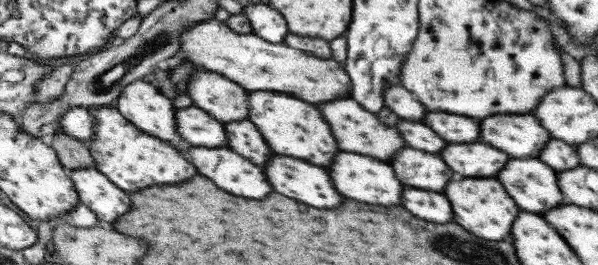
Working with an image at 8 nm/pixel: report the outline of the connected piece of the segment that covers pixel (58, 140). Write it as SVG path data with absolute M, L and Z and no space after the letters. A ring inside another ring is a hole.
M55 133L52 138L52 145L62 161L63 168L67 171L77 171L77 169L97 169L97 162L91 153L88 145L76 139L69 137L65 133Z

